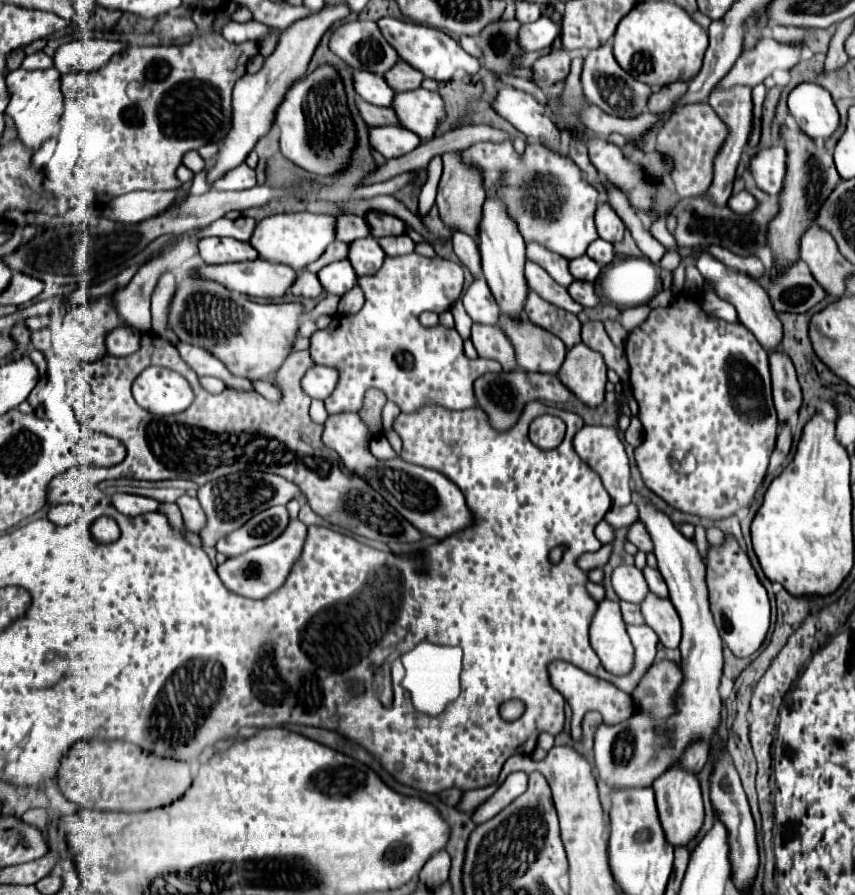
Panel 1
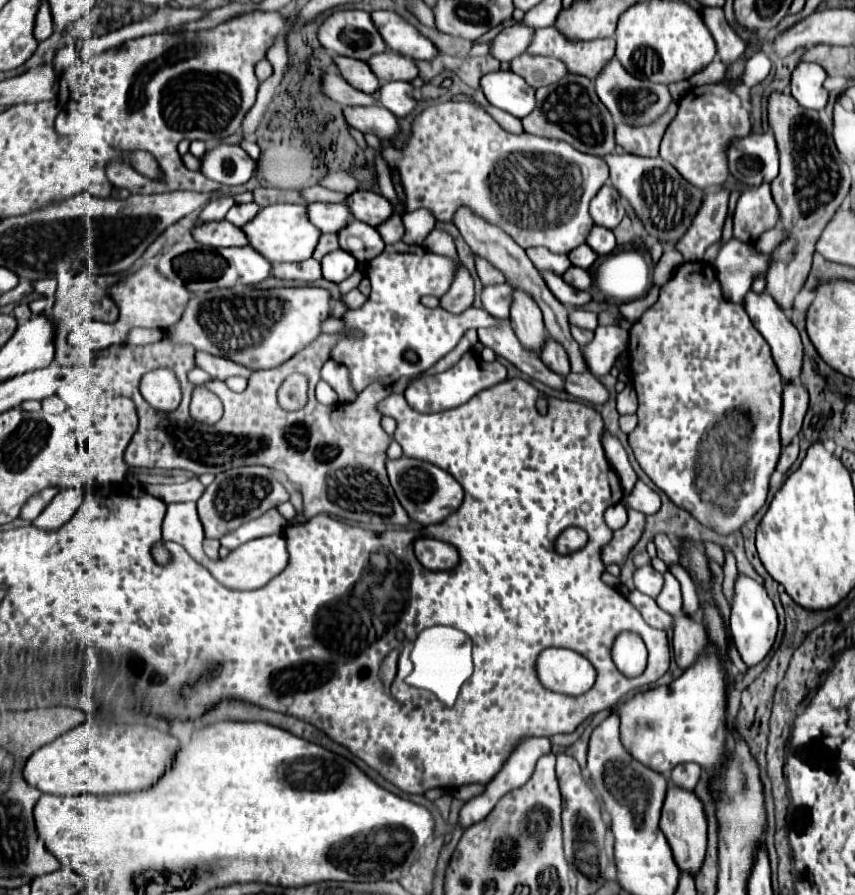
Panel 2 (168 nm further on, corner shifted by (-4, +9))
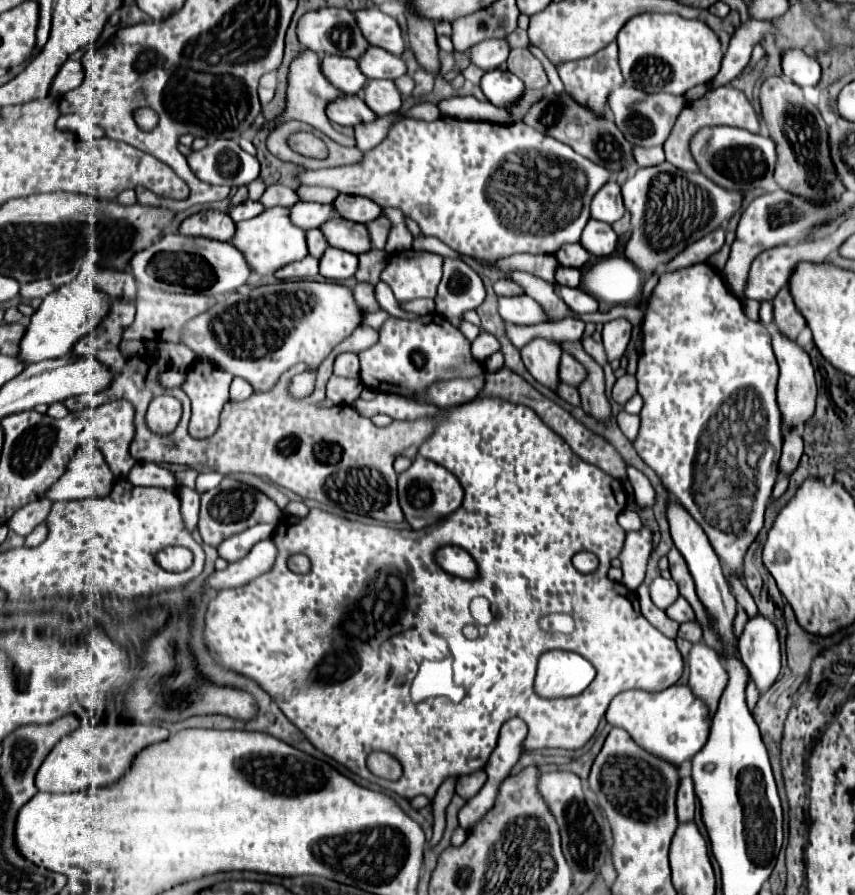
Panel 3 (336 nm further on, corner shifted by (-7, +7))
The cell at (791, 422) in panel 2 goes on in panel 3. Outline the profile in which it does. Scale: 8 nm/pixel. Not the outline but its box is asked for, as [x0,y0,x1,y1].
[779,429,803,473]

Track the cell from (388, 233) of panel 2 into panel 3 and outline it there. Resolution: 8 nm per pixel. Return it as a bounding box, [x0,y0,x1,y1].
[367,217,389,249]

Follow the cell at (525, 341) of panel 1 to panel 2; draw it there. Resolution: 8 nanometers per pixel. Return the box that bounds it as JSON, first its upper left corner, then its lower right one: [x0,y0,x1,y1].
[540,339,570,375]

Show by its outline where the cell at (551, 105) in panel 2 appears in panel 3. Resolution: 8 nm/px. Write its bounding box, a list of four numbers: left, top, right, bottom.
[525,93,633,173]

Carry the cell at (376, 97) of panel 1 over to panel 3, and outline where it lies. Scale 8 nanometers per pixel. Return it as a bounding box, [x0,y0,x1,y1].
[321,55,369,95]

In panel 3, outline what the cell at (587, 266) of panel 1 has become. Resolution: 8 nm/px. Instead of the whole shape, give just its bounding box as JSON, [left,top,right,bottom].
[555,243,591,269]

